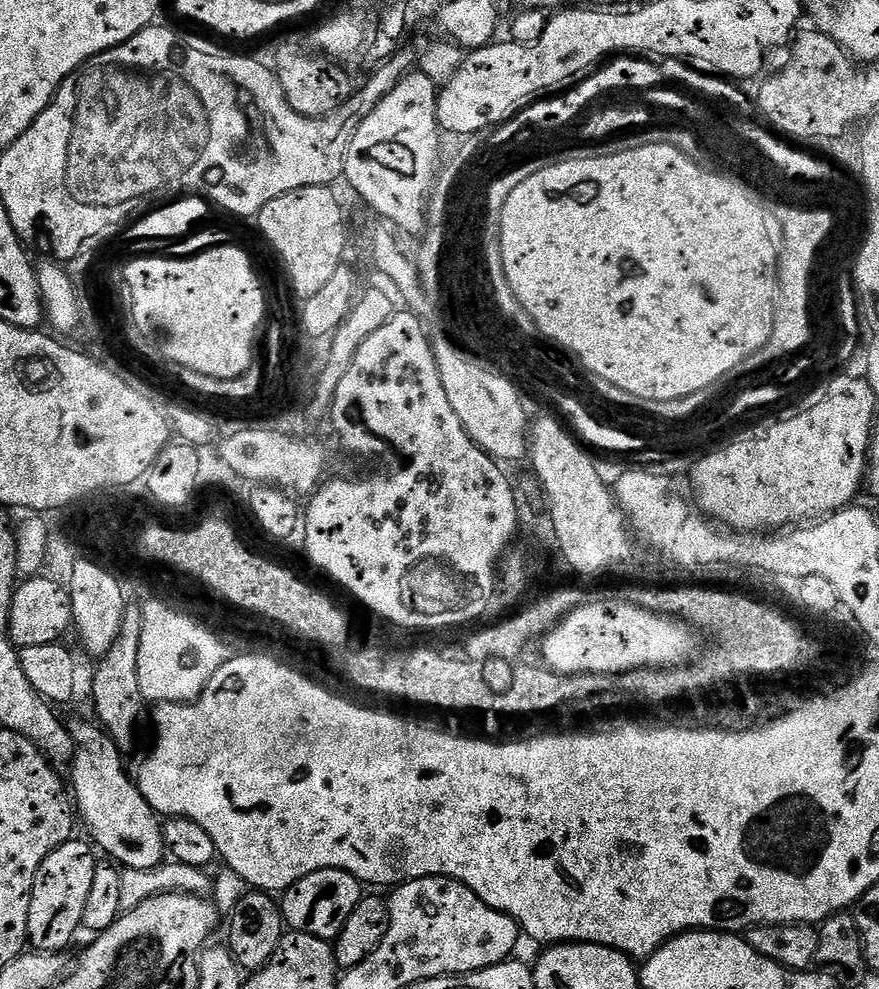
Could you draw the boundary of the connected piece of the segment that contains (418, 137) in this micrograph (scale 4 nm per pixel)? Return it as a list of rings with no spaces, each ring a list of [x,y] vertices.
[[[409,71],[408,75],[398,82],[398,86],[394,86],[394,90],[390,90],[390,94],[386,94],[386,98],[378,102],[378,106],[374,106],[370,118],[366,118],[362,126],[358,126],[358,134],[354,134],[346,154],[343,177],[349,180],[364,204],[368,203],[378,215],[385,216],[389,220],[385,221],[395,226],[401,233],[404,231],[420,234],[425,230],[428,199],[432,195],[438,169],[442,164],[442,161],[440,162],[442,129],[436,117],[437,95],[438,85],[425,72]]]

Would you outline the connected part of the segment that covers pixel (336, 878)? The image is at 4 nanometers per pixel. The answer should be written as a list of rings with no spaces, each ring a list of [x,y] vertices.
[[[327,868],[314,874],[306,874],[306,878],[294,882],[294,886],[290,886],[288,891],[283,893],[279,905],[284,914],[285,925],[291,931],[332,942],[346,926],[350,914],[354,914],[354,906],[358,906],[361,898],[362,885],[359,880],[348,872]]]

